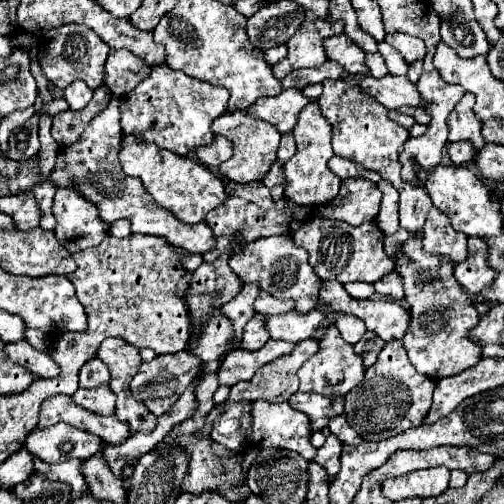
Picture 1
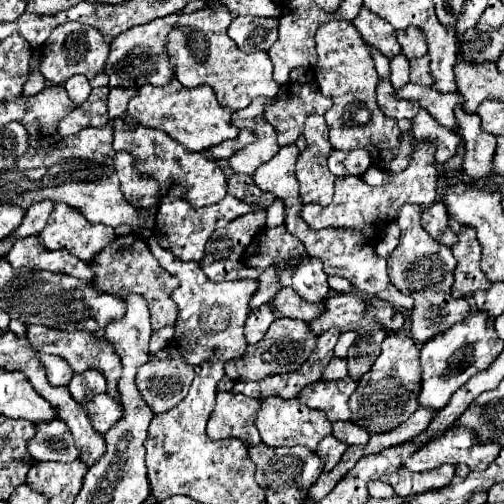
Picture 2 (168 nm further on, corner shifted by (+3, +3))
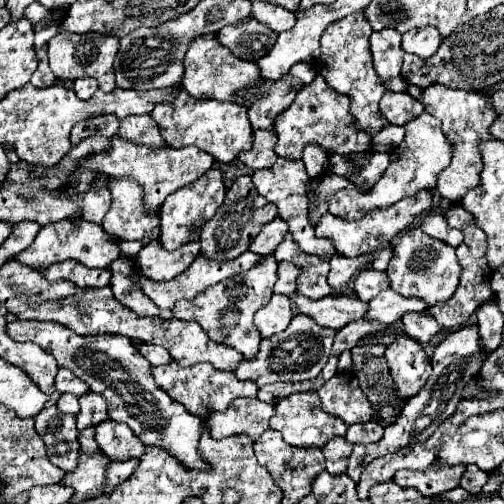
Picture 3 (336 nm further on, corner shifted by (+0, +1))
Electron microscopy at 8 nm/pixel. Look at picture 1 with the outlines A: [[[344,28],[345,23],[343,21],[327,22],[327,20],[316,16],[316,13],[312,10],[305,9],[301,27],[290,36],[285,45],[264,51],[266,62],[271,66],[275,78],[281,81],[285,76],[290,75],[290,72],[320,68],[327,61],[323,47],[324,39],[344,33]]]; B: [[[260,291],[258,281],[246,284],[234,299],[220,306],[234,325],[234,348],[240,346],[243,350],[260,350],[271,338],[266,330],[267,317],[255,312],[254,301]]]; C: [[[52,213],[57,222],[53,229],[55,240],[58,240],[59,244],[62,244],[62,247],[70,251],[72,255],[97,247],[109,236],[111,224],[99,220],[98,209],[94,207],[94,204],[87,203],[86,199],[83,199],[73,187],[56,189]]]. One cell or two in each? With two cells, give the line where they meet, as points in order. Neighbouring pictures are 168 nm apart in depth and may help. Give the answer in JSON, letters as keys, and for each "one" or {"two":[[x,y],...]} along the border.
{"A":{"two":[[285,44],[286,52],[283,59],[271,66]]},"B":{"two":[[257,313],[243,327],[240,345]]},"C":"one"}

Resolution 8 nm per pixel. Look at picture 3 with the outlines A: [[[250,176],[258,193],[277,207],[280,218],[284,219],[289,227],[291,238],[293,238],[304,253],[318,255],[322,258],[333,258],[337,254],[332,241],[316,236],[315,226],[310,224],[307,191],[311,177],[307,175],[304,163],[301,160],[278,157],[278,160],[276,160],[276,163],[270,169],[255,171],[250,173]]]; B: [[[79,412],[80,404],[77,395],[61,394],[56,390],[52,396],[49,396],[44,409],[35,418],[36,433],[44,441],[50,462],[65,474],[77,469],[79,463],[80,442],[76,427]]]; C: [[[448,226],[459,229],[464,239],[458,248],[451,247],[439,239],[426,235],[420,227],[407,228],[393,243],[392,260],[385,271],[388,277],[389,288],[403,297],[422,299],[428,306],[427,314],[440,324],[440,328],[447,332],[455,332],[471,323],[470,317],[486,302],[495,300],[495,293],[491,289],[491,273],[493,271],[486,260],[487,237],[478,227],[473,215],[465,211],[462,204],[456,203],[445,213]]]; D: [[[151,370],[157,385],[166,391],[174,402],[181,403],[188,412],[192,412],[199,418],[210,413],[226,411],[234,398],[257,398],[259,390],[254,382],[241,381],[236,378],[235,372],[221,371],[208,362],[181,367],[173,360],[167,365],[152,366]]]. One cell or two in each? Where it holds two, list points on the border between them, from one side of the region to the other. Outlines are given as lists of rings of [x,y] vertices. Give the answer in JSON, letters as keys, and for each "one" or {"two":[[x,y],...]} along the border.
{"A":"one","B":{"two":[[61,394],[56,403],[57,408],[61,412],[76,414]]},"C":{"two":[[456,248],[455,255],[460,272],[455,289],[450,298],[429,306]]},"D":"one"}

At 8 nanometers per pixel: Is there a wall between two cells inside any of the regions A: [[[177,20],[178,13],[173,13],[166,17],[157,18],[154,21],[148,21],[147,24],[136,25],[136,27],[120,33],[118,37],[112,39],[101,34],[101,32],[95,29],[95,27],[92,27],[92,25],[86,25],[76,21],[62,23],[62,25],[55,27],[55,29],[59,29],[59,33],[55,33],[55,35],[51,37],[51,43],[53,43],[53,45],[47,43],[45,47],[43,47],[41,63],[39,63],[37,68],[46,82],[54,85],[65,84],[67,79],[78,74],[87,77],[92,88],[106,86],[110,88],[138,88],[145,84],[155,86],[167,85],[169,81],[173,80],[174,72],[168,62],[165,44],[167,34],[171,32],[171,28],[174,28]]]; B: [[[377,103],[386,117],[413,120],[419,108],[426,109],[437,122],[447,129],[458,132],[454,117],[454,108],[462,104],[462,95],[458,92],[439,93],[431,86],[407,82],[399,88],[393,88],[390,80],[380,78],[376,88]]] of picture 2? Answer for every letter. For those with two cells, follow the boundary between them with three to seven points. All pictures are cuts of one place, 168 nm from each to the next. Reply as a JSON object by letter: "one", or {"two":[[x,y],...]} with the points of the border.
{"A":{"two":[[111,39],[104,64],[108,85]]},"B":{"two":[[394,88],[393,94],[396,97],[413,100],[420,107]]}}

